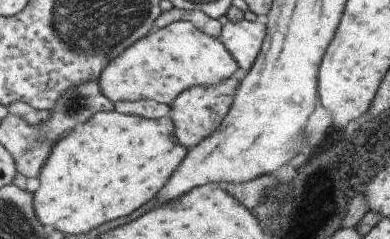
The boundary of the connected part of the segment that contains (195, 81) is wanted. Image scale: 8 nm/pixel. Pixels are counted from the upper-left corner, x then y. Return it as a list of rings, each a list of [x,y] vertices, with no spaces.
[[[175,22],[167,28],[151,30],[145,38],[137,40],[131,44],[131,48],[111,60],[101,76],[101,88],[109,102],[155,100],[159,104],[171,106],[183,90],[193,86],[207,88],[219,84],[231,78],[237,68],[237,62],[219,38],[203,34],[191,22]]]

